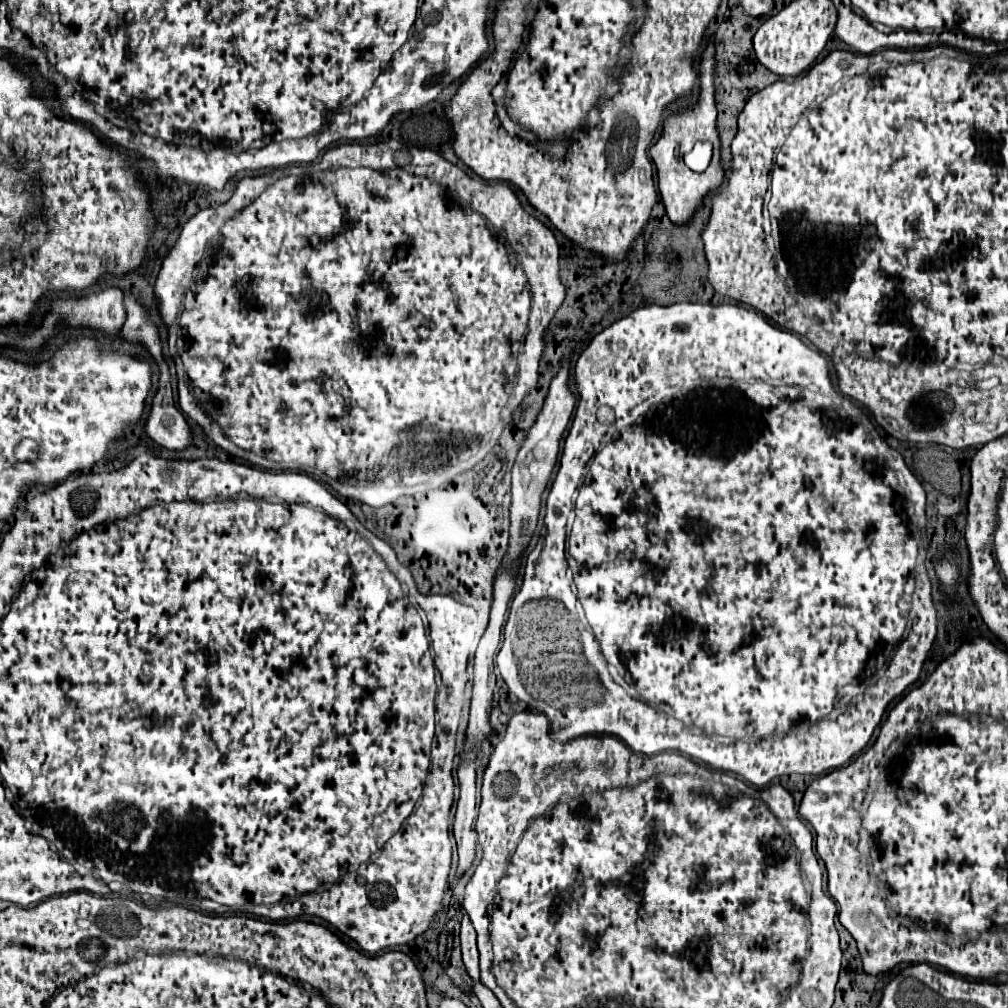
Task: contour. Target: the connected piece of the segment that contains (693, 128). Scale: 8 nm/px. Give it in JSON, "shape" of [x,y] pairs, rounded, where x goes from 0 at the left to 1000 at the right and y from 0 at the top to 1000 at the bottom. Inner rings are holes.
{"shape":[[[704,43],[696,55],[694,82],[696,82],[696,90],[694,90],[692,102],[675,114],[665,114],[661,118],[657,136],[645,148],[645,154],[653,168],[655,195],[661,205],[661,213],[669,223],[685,221],[692,203],[696,201],[696,197],[704,189],[710,189],[718,180],[718,166],[714,162],[714,138],[712,138],[712,130],[710,130],[710,106],[708,106],[708,43]],[[690,140],[704,140],[706,148],[708,148],[706,160],[702,164],[702,168],[696,172],[688,172],[687,168],[683,168],[679,164],[679,154],[687,148],[687,144]]]}

